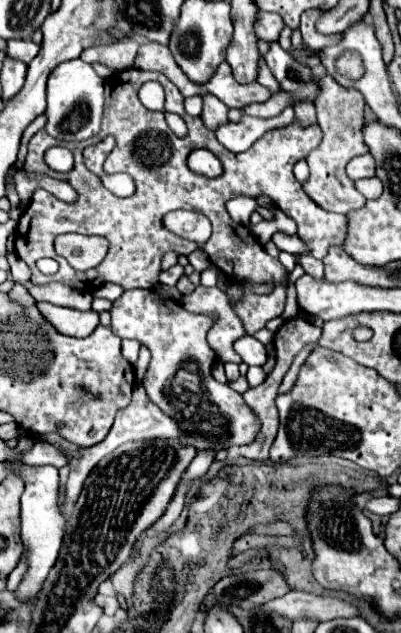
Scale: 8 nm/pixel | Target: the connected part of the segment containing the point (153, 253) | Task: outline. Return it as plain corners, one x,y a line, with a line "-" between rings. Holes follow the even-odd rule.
128,69
114,73
110,79
104,83
106,87
106,109
104,109
104,119
102,119
102,133
88,141
56,141
54,137
48,137
48,133
38,131
30,143
28,143
28,155
24,169
28,173
36,175
50,175
62,181
70,181
70,185
78,191
78,201
74,205
68,205
64,201
58,201
52,197
52,193
44,189
36,189
32,195
32,201
28,207
22,211
22,217
18,221
16,229
16,251
18,257
30,267
32,271
32,283
34,285
48,285
48,283
64,283
68,287
80,289
80,291
96,291
104,283
118,283
124,289
134,289
134,287
148,287
154,289
160,285
158,275
160,275
160,261
164,253
176,251
176,253
190,253
198,245
194,241
182,239
174,233
170,233
162,219
168,211
174,209
188,209
188,211
198,211
204,213
210,223
212,223
212,237
204,243
204,251
210,255
210,261
234,283
238,283
244,289
242,299
230,301
232,309
236,309
244,331
248,335
258,333
260,329
266,327
266,323
274,317
280,317
284,311
286,303
286,287
282,281
286,279
288,271
282,267
282,263
266,253
266,249
258,243
258,239
242,225
234,223
234,219
226,211
226,203
232,197
248,195
248,197
270,197
278,209
282,209
286,215
292,215
292,219
297,223
297,235
306,241
310,254
322,260
328,253
332,245
342,247
344,237
348,235
348,219
346,215
338,213
328,213
320,209
314,201
308,199
308,195
302,191
302,185
294,179
292,167
300,161
306,159
316,145
320,145
320,127
308,125
302,127
296,119
292,125
280,127
280,129
270,129
266,131
248,151
244,153
232,153
228,151
212,131
208,131
202,123
200,117
190,117
184,111
184,97
176,89
174,83
170,83
162,73
150,73
150,71
140,71
140,69
-
146,81
158,81
164,91
166,91
166,103
164,111
150,111
146,109
140,99
138,99
138,89
-
164,113
178,113
188,125
188,135
184,139
176,137
170,127
166,125
-
112,135
116,139
114,151
110,151
106,163
104,163
104,173
128,173
134,179
136,193
132,197
120,199
112,195
100,181
98,175
90,173
82,161
82,149
102,141
104,137
-
52,145
62,145
68,147
74,153
74,169
68,173
58,173
50,169
44,163
44,151
-
204,147
212,153
218,153
218,159
224,167
224,173
216,179
208,179
204,175
196,175
188,169
186,157
190,155
192,149
-
62,231
74,231
82,235
102,235
110,241
108,255
104,261
88,269
84,273
76,273
62,257
54,253
54,237
-
40,257
52,257
60,263
60,271
56,275
42,275
36,269
36,259
-
262,283
272,283
272,291
266,295
254,293
254,285

